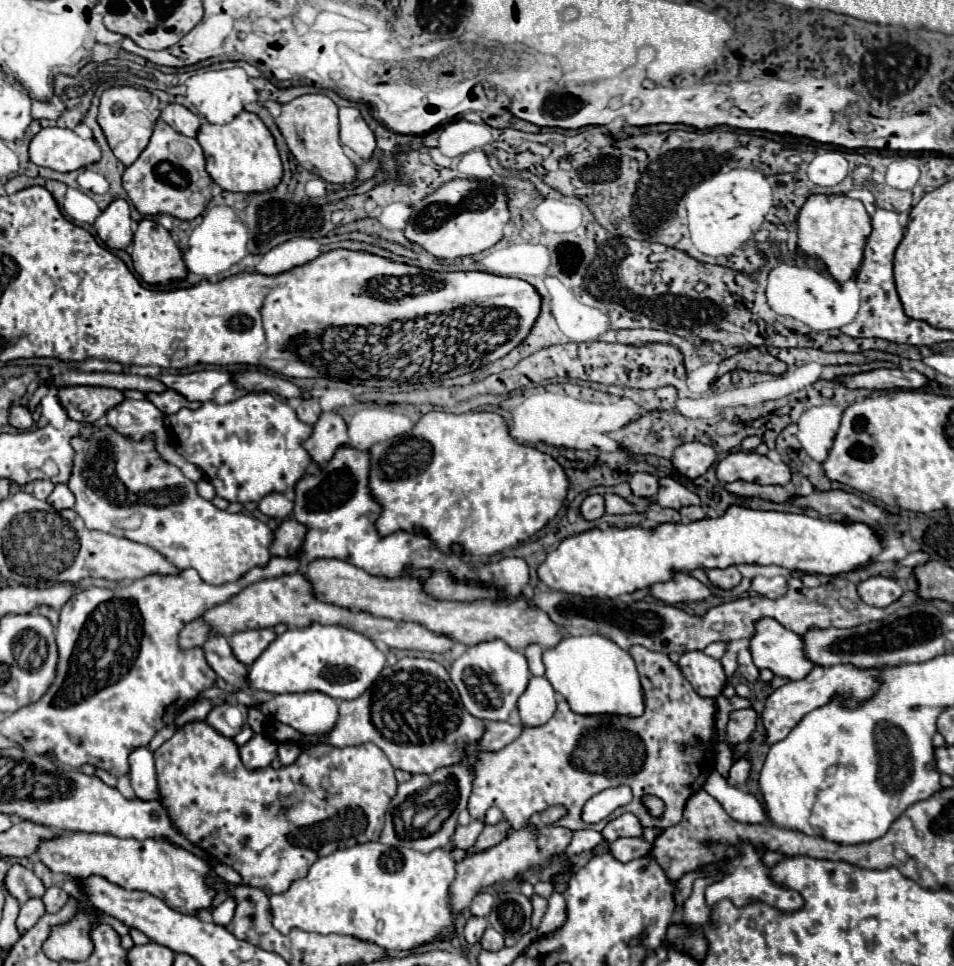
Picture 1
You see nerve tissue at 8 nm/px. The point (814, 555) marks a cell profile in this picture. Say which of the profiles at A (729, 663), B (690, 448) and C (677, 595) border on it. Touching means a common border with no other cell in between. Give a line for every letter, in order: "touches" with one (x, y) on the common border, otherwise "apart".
A: apart
B: apart
C: touches (670, 578)

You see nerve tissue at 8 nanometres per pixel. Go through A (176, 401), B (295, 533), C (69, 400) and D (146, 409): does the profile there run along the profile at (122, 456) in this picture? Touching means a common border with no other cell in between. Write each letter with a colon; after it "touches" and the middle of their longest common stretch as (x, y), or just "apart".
A: apart
B: touches (270, 544)
C: touches (97, 419)
D: touches (154, 449)

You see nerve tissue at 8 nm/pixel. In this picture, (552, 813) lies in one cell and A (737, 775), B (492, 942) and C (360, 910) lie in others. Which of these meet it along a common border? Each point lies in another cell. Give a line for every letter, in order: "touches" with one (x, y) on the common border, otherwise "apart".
A: apart
B: apart
C: touches (450, 892)

